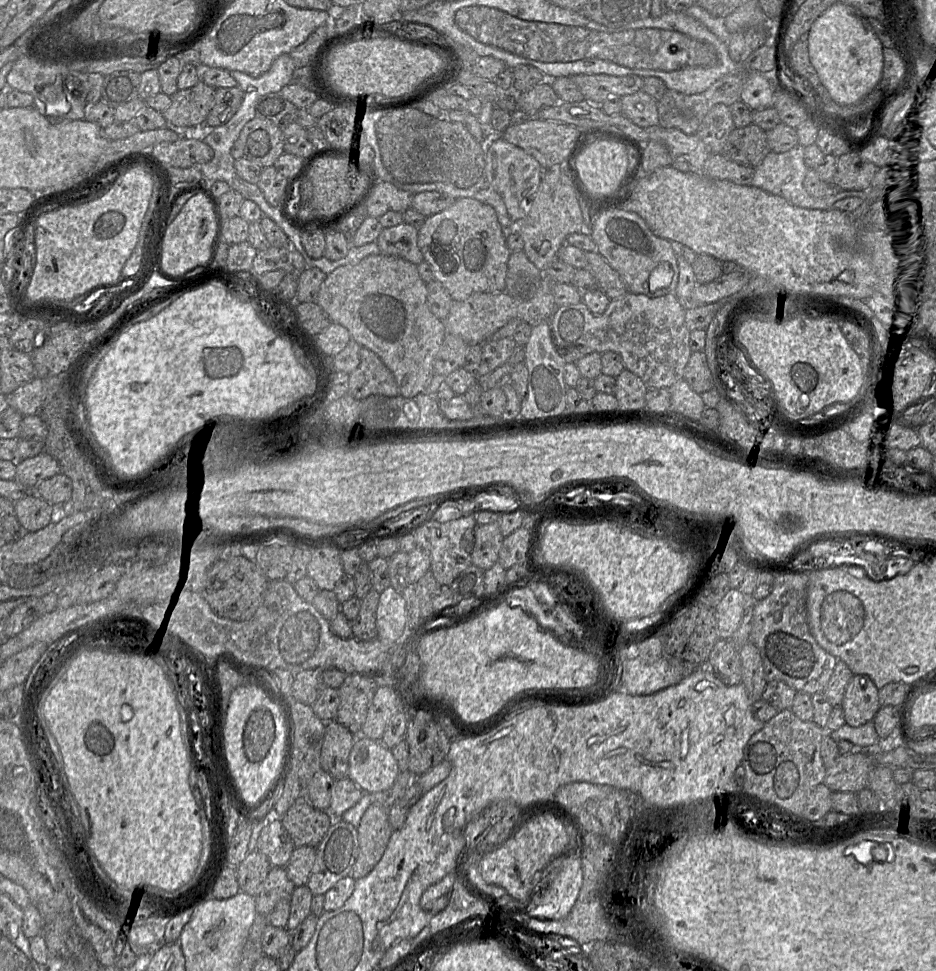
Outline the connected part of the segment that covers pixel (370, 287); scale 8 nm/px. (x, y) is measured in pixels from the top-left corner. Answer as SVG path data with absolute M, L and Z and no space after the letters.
M369 255L358 264L340 266L327 274L320 286L316 303L332 323L345 327L351 339L381 359L393 374L401 396L412 398L426 392L434 376L435 356L447 331L444 321L438 319L429 309L427 284L420 277L417 265L396 256Z

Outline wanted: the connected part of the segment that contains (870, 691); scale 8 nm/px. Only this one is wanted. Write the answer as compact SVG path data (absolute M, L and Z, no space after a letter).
M853 675L841 703L845 724L858 727L873 720L881 707L878 690L867 675Z

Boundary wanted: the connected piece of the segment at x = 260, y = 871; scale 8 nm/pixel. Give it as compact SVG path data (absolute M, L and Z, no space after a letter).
M258 850L248 852L245 859L236 868L240 891L256 897L270 869L271 864L264 854Z

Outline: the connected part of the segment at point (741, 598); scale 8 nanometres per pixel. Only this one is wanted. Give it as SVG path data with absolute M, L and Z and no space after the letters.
M730 589L715 609L719 639L730 640L739 628L749 598L739 589Z

